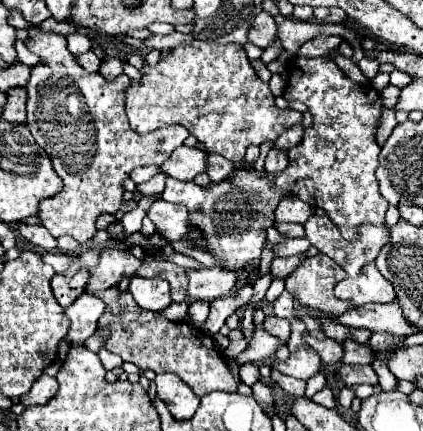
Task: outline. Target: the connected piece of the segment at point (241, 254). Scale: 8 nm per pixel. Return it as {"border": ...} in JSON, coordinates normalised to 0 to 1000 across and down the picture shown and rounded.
{"border":[[[695,130],[676,148],[681,190],[671,209],[676,232],[704,232],[728,246],[738,265],[738,288],[719,302],[719,320],[681,353],[681,390],[662,404],[615,404],[591,385],[567,385],[553,399],[553,413],[530,422],[501,422],[496,432],[468,432],[454,418],[426,422],[411,413],[392,418],[392,436],[383,445],[383,464],[402,473],[430,473],[444,487],[444,529],[478,538],[487,566],[506,571],[511,603],[539,603],[539,626],[586,622],[600,603],[615,599],[619,575],[629,566],[629,534],[648,524],[652,478],[671,455],[700,455],[738,483],[766,483],[780,510],[794,520],[813,557],[846,552],[846,524],[856,520],[908,520],[908,497],[917,487],[917,469],[894,445],[894,418],[884,408],[894,390],[898,339],[889,334],[889,297],[903,265],[903,223],[884,209],[879,195],[842,195],[832,190],[780,135],[719,135]]]}

